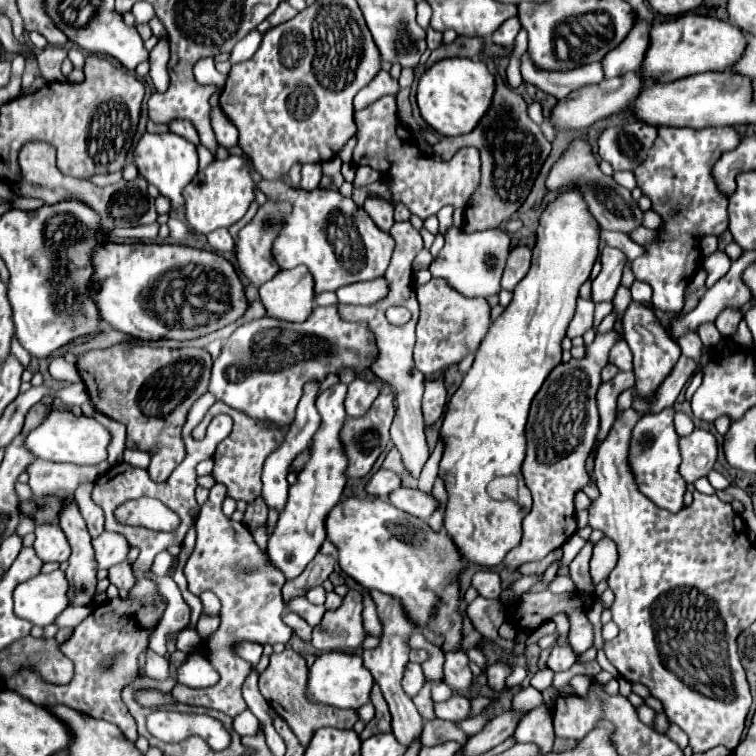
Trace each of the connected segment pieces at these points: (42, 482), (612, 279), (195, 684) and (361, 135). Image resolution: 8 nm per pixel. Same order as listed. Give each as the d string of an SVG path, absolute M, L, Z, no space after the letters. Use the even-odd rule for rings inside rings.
M36 460L26 472L30 476L30 488L36 496L54 496L62 492L74 492L82 480L96 480L110 468L108 462L98 466L72 466L72 464L54 464Z
M604 248L600 254L602 272L592 282L592 302L612 302L614 294L622 280L622 268L626 262L626 256L616 248Z
M194 652L178 666L178 682L192 688L208 688L218 682L218 672L200 652Z
M382 96L374 104L368 104L362 110L354 112L356 122L356 148L352 154L352 162L356 166L368 164L374 170L380 170L390 178L392 200L402 202L410 208L412 214L420 216L422 220L438 214L438 210L446 204L454 208L464 208L468 198L472 196L474 188L480 182L480 156L476 148L462 148L448 160L434 160L430 156L422 156L418 152L414 136L402 128L398 114L396 114L396 96Z

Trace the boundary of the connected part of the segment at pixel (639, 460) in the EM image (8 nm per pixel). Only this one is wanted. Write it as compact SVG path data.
M666 408L658 414L642 416L632 430L628 460L632 464L632 472L636 476L638 490L648 500L652 500L658 508L664 508L668 512L678 512L682 508L686 482L678 476L680 452L678 452L678 434L674 430L672 416L674 416L674 408Z

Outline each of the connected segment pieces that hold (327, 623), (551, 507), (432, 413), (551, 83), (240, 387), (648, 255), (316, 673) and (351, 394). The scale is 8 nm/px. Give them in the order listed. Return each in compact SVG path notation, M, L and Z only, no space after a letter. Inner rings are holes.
M348 590L342 606L328 610L322 624L314 628L312 646L318 650L358 650L368 632L362 624L364 596L358 590Z
M614 328L610 332L596 334L594 342L586 346L586 356L558 364L532 400L526 424L528 446L526 458L522 462L522 476L528 490L532 492L534 504L522 522L524 534L520 544L504 558L504 564L510 570L516 570L524 562L542 560L548 552L562 546L576 532L574 494L588 484L584 462L598 432L598 410L594 396L600 386L600 370L608 364L608 352L620 338L622 334Z
M426 380L424 382L424 400L422 400L422 410L424 410L424 420L426 424L434 424L442 412L444 412L444 404L446 404L446 388L440 380Z
M524 54L522 78L524 82L538 86L542 92L562 100L578 88L600 84L604 80L604 70L602 70L602 64L586 64L586 68L574 68L574 72L542 72L534 68L534 64L530 64L528 60L528 54Z
M316 306L314 312L310 314L310 318L306 322L298 322L298 324L270 318L270 316L262 316L258 320L252 320L252 322L240 326L224 342L220 356L214 360L208 390L216 396L216 400L222 400L222 402L230 404L232 408L244 410L252 418L272 420L276 426L286 426L294 420L294 410L296 410L296 404L302 396L302 386L308 380L314 380L314 378L324 380L324 376L328 372L338 374L338 370L344 366L352 366L356 372L368 370L374 356L376 356L376 348L372 342L372 332L368 332L366 324L354 324L354 322L342 320L336 312L336 306L330 306L330 308ZM236 366L240 370L244 370L244 374L242 374L242 380L234 382Z
M658 126L658 138L646 160L632 172L644 196L652 200L652 210L660 214L662 224L656 238L644 244L644 254L632 260L632 272L638 280L648 282L654 290L654 308L680 312L684 308L684 290L688 280L702 264L700 242L704 236L722 236L728 230L728 200L720 190L712 168L718 158L734 150L742 136L736 128L674 128Z
M324 652L316 658L308 672L306 696L312 704L326 704L334 708L360 708L370 700L370 688L374 684L372 674L364 668L364 662L356 654Z
M356 378L354 382L348 384L348 394L346 394L346 400L344 400L344 408L346 408L346 414L348 416L362 416L372 400L378 396L378 388L362 378Z

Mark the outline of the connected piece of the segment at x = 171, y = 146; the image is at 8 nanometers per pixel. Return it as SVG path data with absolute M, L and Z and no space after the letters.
M144 132L134 148L134 164L148 180L148 184L154 184L162 196L170 198L172 208L184 206L184 188L192 182L194 174L198 172L198 154L196 146L188 142L186 138L174 134L174 132L164 132L164 134L154 134L154 132Z

